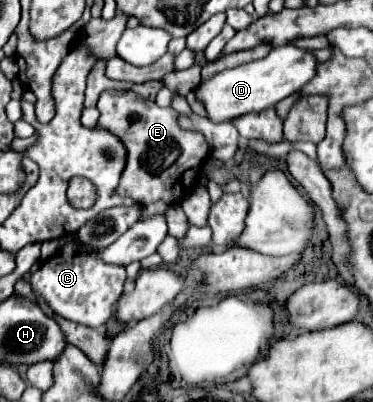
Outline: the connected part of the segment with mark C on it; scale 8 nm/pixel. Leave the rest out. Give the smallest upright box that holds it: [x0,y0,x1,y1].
[32,234,126,326]

